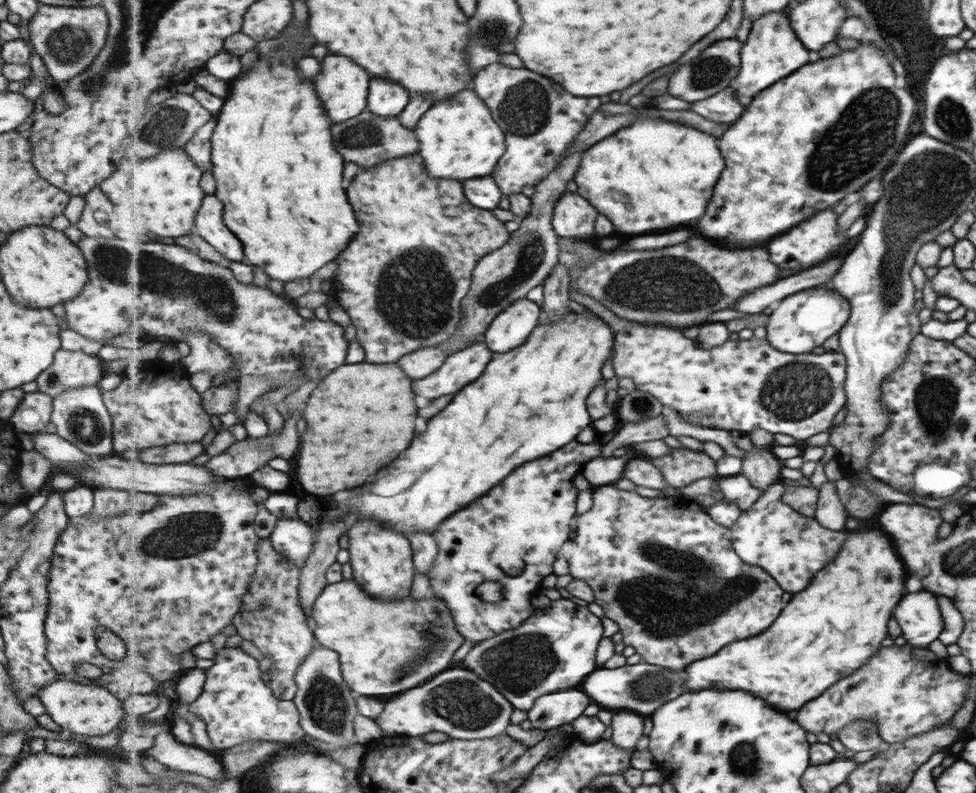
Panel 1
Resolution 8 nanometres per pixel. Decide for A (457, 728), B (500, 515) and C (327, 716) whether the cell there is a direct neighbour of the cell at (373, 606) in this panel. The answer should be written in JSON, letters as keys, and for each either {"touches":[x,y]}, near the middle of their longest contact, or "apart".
{"A":{"touches":[417,686]},"B":{"touches":[448,608]},"C":{"touches":[341,667]}}

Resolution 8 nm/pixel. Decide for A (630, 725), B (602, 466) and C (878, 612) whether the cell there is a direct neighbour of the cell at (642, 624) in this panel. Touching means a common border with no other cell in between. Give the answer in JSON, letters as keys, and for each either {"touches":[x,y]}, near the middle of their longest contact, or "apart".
{"A":"apart","B":{"touches":[604,485]},"C":{"touches":[739,640]}}

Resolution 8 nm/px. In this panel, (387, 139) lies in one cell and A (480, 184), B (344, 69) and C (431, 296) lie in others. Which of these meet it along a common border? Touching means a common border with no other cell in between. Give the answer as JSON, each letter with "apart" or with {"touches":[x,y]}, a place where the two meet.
{"A":"apart","B":{"touches":[350,118]},"C":{"touches":[388,161]}}

